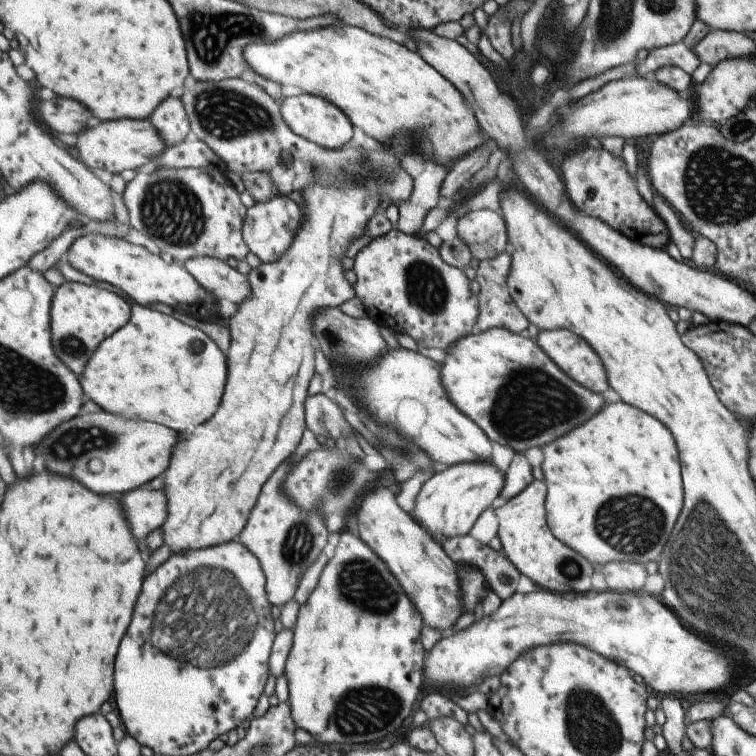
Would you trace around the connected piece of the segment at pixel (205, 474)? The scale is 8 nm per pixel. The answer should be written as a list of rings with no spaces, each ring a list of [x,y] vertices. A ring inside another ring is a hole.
[[[361,180],[350,187],[323,186],[313,183],[304,189],[300,194],[305,200],[304,223],[302,228],[298,230],[289,249],[275,262],[261,263],[257,267],[252,268],[247,274],[246,279],[250,284],[250,296],[240,305],[237,305],[235,316],[229,317],[228,331],[231,338],[231,346],[227,352],[227,382],[225,382],[225,390],[219,402],[217,412],[203,424],[197,426],[195,432],[181,432],[179,434],[179,446],[175,446],[175,454],[171,454],[171,462],[169,468],[165,470],[165,496],[167,496],[167,520],[163,522],[161,530],[163,530],[163,542],[170,548],[171,553],[178,553],[187,549],[200,549],[208,546],[215,546],[227,541],[233,541],[237,538],[240,530],[244,527],[248,519],[250,510],[255,504],[256,498],[259,496],[263,483],[274,473],[274,470],[297,448],[301,434],[306,428],[304,421],[304,402],[307,396],[307,384],[313,376],[313,358],[315,358],[314,346],[311,346],[311,313],[319,308],[334,307],[343,304],[345,300],[351,300],[355,296],[353,287],[349,285],[345,274],[341,271],[340,260],[344,256],[347,246],[353,239],[359,238],[362,230],[366,225],[367,219],[377,210],[380,202],[371,195],[366,187],[362,187]]]

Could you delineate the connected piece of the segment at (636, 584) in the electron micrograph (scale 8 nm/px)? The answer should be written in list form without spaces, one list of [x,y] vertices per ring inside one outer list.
[[[610,562],[597,568],[603,573],[607,588],[611,591],[624,593],[643,590],[647,572],[642,564]]]

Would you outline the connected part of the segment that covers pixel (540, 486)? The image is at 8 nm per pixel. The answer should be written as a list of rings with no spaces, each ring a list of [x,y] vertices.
[[[533,479],[527,486],[505,504],[493,509],[498,529],[496,535],[500,540],[504,557],[527,578],[546,588],[552,593],[567,592],[567,595],[577,596],[591,588],[591,574],[594,567],[579,554],[565,546],[551,534],[546,523],[544,500],[546,484],[543,480]]]

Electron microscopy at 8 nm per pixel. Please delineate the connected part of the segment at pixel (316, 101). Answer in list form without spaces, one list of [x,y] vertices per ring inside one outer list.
[[[304,93],[296,97],[285,97],[279,101],[280,115],[292,133],[298,134],[326,149],[338,149],[351,140],[351,122],[345,113],[327,99]]]

